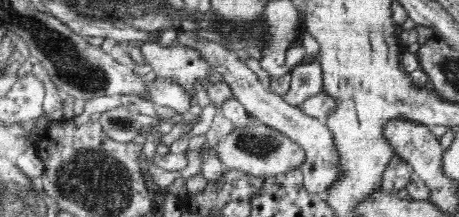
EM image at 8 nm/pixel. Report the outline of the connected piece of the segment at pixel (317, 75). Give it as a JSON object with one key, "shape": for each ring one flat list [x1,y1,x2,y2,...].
{"shape":[[318,60,297,65,291,73,290,89,282,97,287,104,299,107,311,96,323,91,323,71]]}

